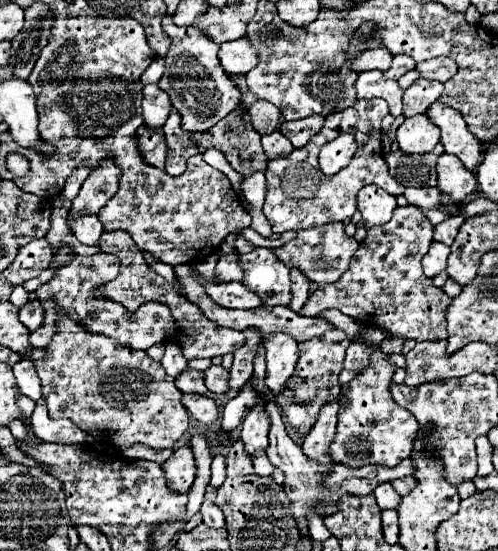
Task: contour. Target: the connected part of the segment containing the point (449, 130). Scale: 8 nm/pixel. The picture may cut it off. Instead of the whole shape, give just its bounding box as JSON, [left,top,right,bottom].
[426,101,482,171]

